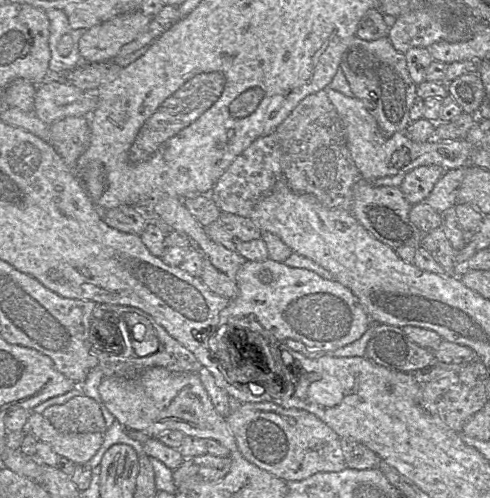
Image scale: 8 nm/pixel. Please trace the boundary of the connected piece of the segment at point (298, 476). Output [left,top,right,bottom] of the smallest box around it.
[226,402,347,481]

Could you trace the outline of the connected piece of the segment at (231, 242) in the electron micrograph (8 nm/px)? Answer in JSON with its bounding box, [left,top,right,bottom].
[205,213,262,251]

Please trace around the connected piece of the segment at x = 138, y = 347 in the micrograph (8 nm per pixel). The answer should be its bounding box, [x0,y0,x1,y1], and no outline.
[123,312,159,357]

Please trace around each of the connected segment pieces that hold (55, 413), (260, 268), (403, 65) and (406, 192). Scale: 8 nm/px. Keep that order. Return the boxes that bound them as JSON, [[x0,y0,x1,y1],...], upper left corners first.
[[42,395,108,433],[220,258,371,352],[340,37,417,139],[399,165,444,205]]

